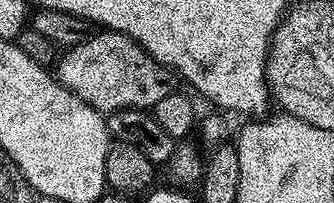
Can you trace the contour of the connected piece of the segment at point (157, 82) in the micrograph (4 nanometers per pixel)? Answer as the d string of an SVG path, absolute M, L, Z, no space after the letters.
M107 29L97 30L84 44L67 48L57 58L54 74L70 93L101 113L151 109L162 97L173 94L178 84L178 76L171 67L163 67L129 35Z

